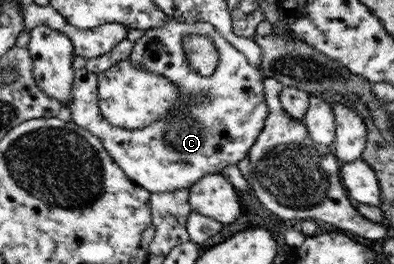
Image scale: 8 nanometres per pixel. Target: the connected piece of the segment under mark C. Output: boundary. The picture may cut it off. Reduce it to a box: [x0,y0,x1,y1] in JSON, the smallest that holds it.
[66,17,268,193]

